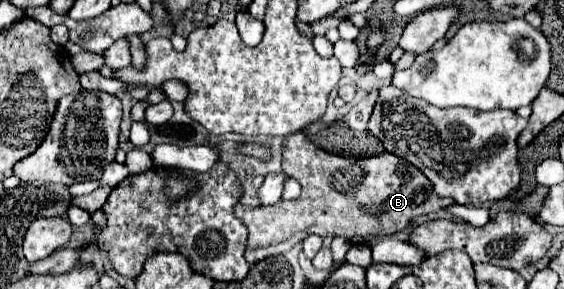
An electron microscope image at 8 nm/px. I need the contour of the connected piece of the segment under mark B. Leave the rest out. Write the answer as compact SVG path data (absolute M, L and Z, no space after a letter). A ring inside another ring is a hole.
M303 132L289 134L285 138L283 170L301 184L301 196L297 200L291 200L291 202L283 200L273 206L259 206L259 208L249 208L245 204L235 206L237 218L249 230L249 242L247 242L247 250L245 250L245 258L249 264L265 260L269 256L285 254L287 250L291 250L295 244L299 244L309 234L331 236L331 238L345 236L347 240L353 240L353 238L369 240L369 238L391 236L395 232L405 230L417 216L431 214L437 208L445 208L445 206L453 204L451 198L435 200L429 180L415 166L409 166L409 162L405 162L403 158L397 158L389 152L383 152L381 156L373 156L373 158L359 158L359 160L335 156L335 154L329 154L329 152L317 148L313 142L309 142L309 138ZM345 182L359 182L359 184L353 188L353 192L345 192ZM371 206L377 206L377 214L369 214Z

